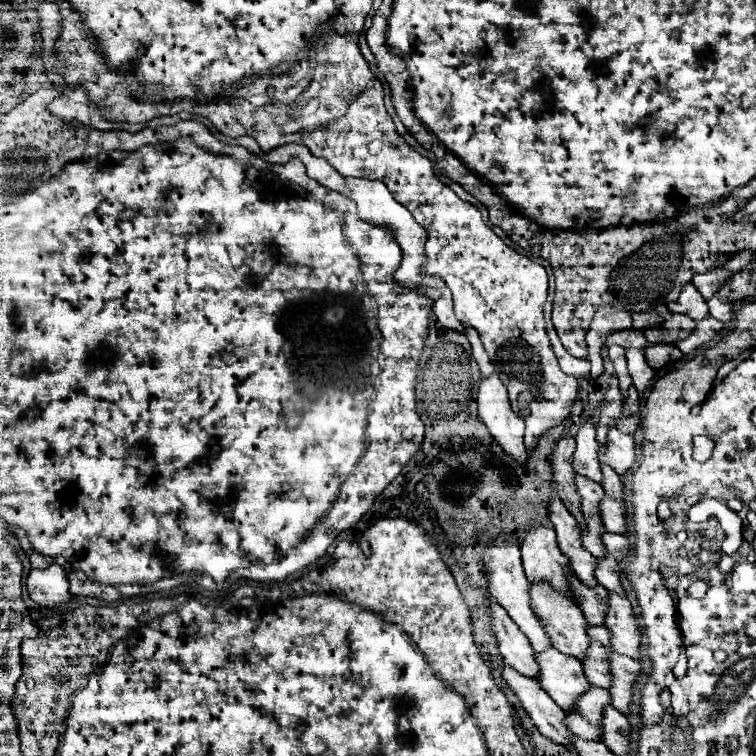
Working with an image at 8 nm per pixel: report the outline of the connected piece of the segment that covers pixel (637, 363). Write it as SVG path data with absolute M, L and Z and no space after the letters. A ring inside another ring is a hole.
M627 350L627 362L629 362L629 372L633 378L633 386L639 390L639 394L643 394L651 382L651 378L655 376L655 372L649 368L649 364L645 362L645 356L641 350Z

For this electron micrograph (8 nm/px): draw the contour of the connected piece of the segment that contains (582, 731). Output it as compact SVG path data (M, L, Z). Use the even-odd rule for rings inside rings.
M593 686L587 694L583 694L577 702L575 712L567 712L567 726L569 730L585 740L601 740L601 718L603 706L611 704L609 690Z

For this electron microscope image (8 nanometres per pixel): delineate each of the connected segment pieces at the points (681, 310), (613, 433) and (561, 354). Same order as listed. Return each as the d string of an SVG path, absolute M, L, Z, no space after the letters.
M685 284L679 300L671 302L667 306L669 306L671 312L675 312L675 314L687 314L693 320L703 320L703 318L709 316L707 302L705 302L705 298L699 294L699 290L693 284Z
M617 428L609 430L609 442L603 448L605 448L605 454L601 454L599 460L607 466L613 466L613 470L619 476L623 476L627 470L631 470L633 464L637 462L633 436L621 434Z
M533 256L533 261L541 264L546 269L546 272L548 274L548 297L544 306L543 313L546 321L547 334L549 334L549 339L551 341L551 345L558 363L563 372L565 372L565 374L569 374L569 376L573 376L573 378L589 378L589 368L591 368L591 366L589 366L589 362L585 362L585 360L577 360L577 358L569 356L569 352L565 350L562 343L560 342L555 328L553 328L551 315L555 295L555 277L553 275L551 265L547 260L541 257Z

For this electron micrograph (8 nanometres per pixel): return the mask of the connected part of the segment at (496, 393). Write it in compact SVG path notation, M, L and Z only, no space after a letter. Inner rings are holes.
M497 374L483 378L479 396L479 418L485 422L493 438L501 444L501 448L519 464L527 462L527 450L523 444L523 422L513 414L507 390Z

